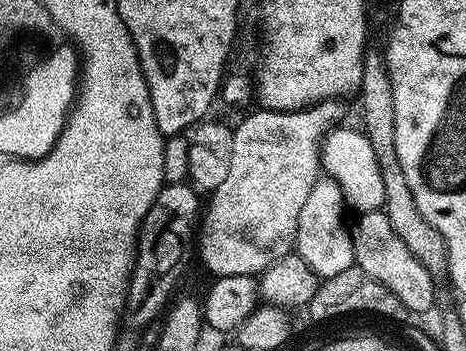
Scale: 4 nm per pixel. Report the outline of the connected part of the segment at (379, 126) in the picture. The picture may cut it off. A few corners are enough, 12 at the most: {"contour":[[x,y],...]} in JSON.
{"contour":[[381,52],[362,58],[361,132],[384,182],[392,231],[435,279],[446,240],[420,215],[396,155],[396,107]]}

